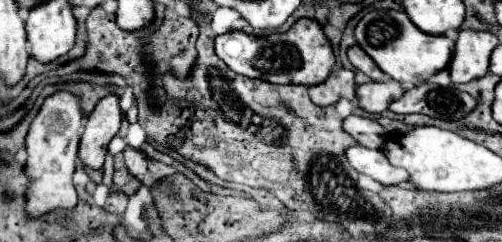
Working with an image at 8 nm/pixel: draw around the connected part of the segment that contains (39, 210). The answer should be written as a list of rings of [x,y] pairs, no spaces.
[[[60,91],[48,97],[40,113],[32,121],[26,137],[26,155],[28,155],[26,175],[30,179],[28,191],[26,191],[26,213],[30,219],[48,215],[50,211],[56,211],[56,209],[72,211],[76,207],[78,197],[72,183],[72,175],[76,169],[78,141],[80,141],[84,123],[86,123],[86,117],[80,111],[78,97],[66,91]]]

